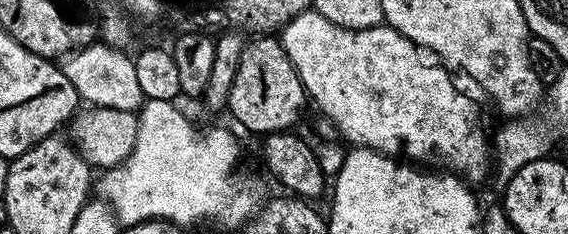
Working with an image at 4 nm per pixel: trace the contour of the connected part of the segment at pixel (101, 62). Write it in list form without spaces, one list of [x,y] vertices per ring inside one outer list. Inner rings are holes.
[[[94,43],[66,56],[61,63],[65,77],[69,78],[82,102],[90,106],[138,112],[144,103],[138,84],[134,58],[122,48]]]

